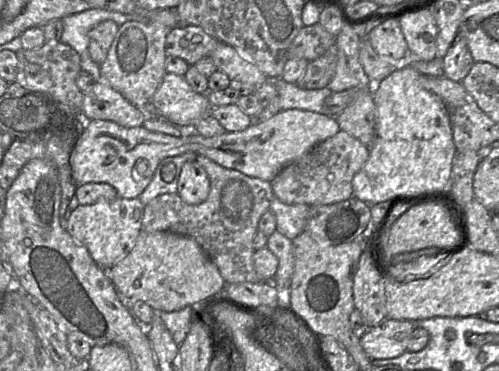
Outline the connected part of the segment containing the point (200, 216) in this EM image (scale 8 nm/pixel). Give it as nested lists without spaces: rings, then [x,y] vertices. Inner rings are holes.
[[[197,155],[196,161],[205,169],[210,179],[208,198],[201,204],[191,205],[185,203],[178,193],[160,195],[144,206],[142,231],[167,231],[193,238],[218,267],[226,284],[265,282],[274,285],[273,278],[265,281],[259,278],[253,263],[253,254],[255,253],[253,238],[258,231],[259,219],[269,210],[270,203],[274,198],[271,182],[225,168],[204,155]]]

